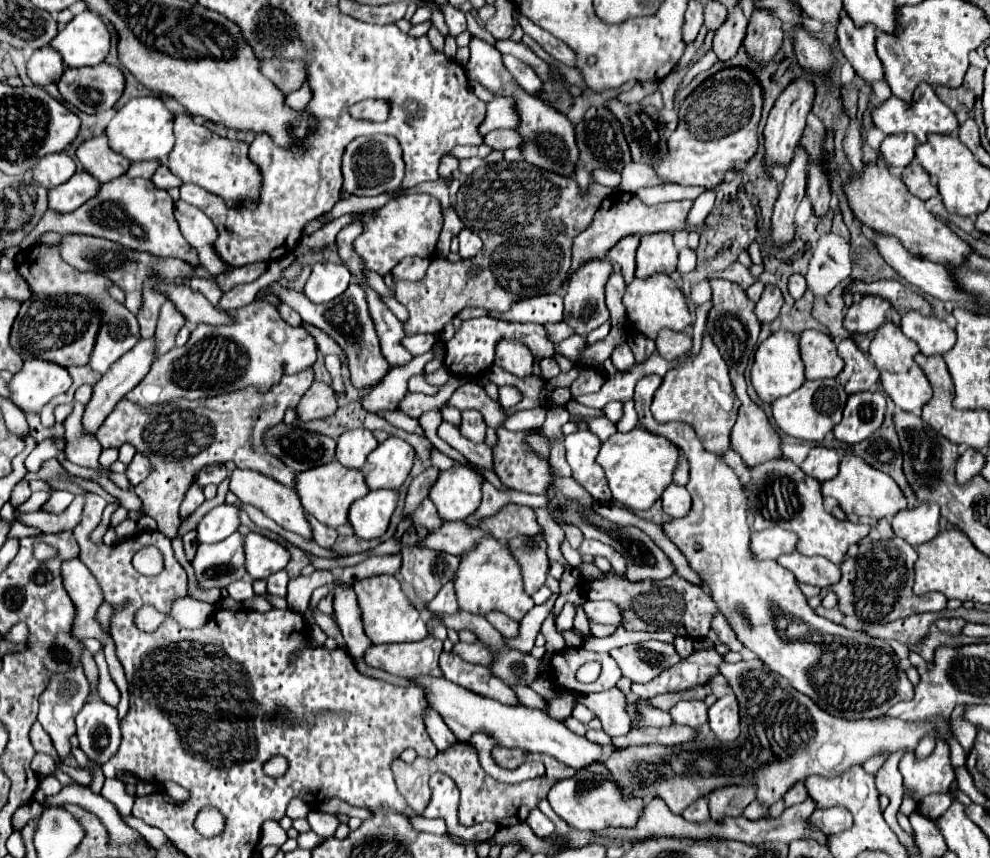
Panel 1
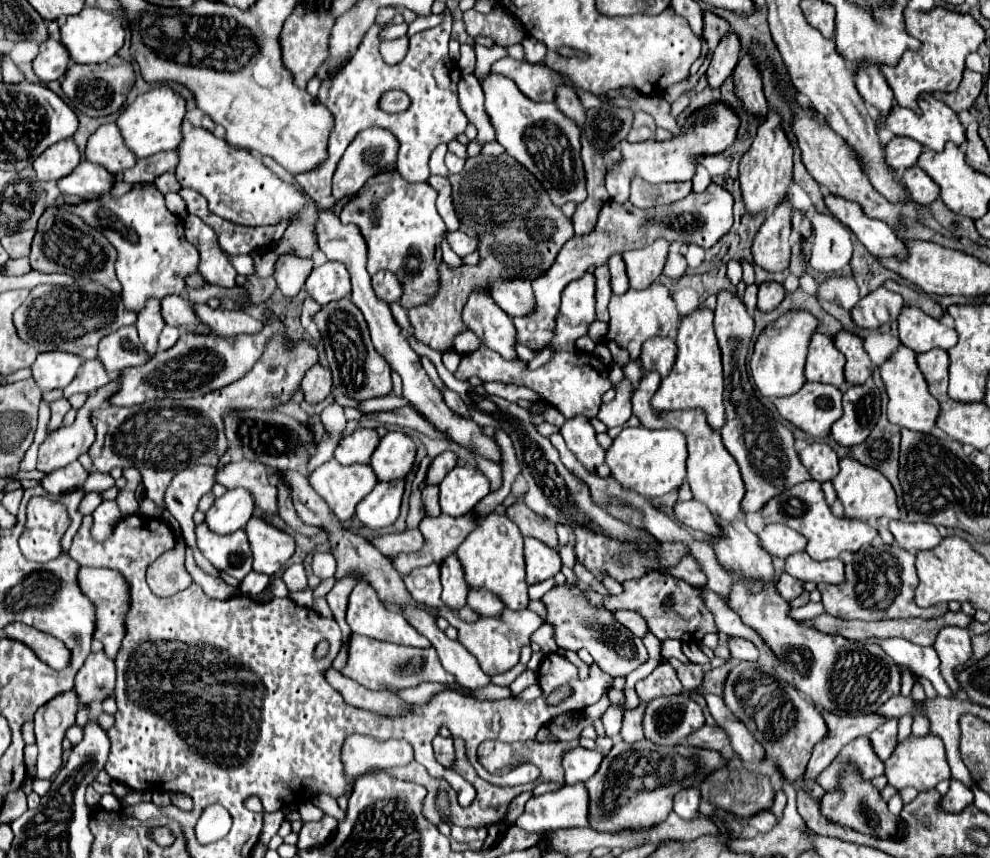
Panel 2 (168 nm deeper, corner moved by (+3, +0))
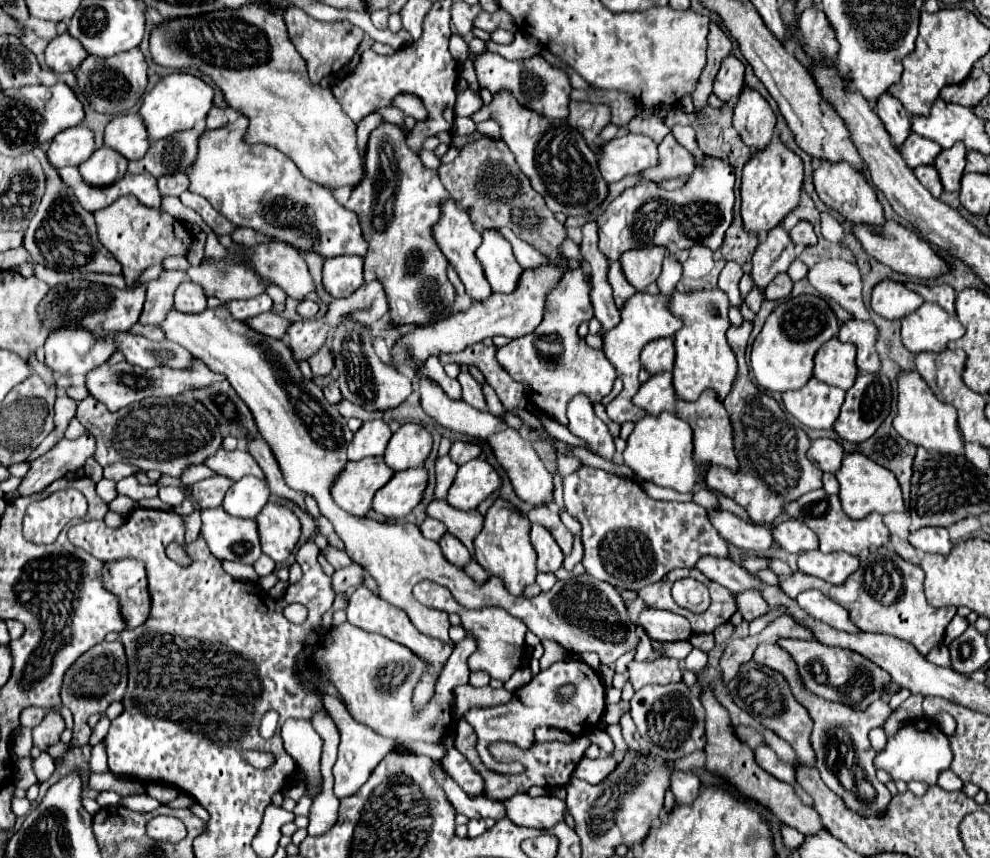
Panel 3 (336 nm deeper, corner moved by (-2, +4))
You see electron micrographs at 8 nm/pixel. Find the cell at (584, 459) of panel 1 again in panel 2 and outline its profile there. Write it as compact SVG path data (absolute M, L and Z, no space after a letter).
M573 417L567 419L559 431L573 451L573 455L593 473L599 477L607 477L611 471L605 463L605 449L595 439L595 429L587 417Z

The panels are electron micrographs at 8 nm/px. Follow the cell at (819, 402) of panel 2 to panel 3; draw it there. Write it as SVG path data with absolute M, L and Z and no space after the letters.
M810 379L798 391L782 393L786 411L810 429L832 429L844 403L844 391Z

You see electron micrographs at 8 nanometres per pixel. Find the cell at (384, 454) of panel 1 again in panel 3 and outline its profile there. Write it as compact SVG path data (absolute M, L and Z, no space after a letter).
M406 423L392 433L384 453L384 461L392 471L422 467L426 457L430 455L430 449L432 449L430 433L416 423Z

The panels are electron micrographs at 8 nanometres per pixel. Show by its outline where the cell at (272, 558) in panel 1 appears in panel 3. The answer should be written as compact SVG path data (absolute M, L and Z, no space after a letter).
M266 503L262 513L256 517L262 553L272 561L282 563L300 539L300 521L298 517L276 503Z

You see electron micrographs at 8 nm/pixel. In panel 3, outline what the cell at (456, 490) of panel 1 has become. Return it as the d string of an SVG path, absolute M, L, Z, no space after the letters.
M472 459L458 469L446 501L456 509L476 509L500 485L502 479L488 461Z

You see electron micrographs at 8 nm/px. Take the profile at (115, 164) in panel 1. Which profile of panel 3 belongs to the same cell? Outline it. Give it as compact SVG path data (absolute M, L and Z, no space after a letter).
M124 113L116 115L104 131L104 145L126 157L128 161L142 159L150 147L148 133L140 115Z

